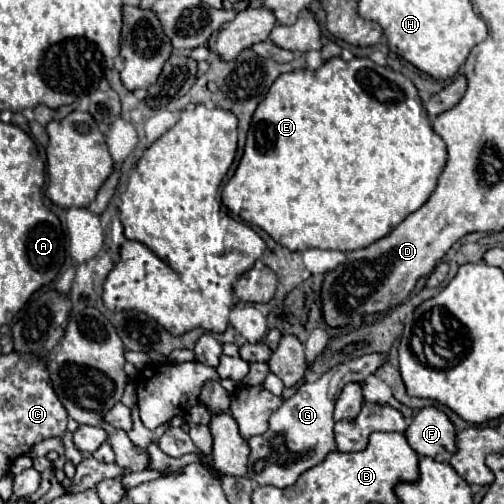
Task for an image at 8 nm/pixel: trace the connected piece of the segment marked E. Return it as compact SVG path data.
M333 57L333 59L325 61L323 67L319 67L317 71L301 69L301 71L283 73L269 87L269 93L265 95L265 99L261 101L261 105L257 105L257 111L253 113L253 125L247 133L245 153L243 153L233 177L225 183L223 193L221 193L221 201L233 215L241 217L245 223L261 227L279 245L283 245L291 251L303 251L305 269L313 275L319 275L319 273L329 273L337 265L341 265L341 261L345 261L343 253L369 247L371 243L387 237L393 227L397 227L407 215L417 211L429 199L429 195L435 191L437 179L439 179L445 163L447 163L445 143L441 141L441 137L437 137L437 133L433 133L431 121L421 105L417 89L405 75L393 71L391 67L379 67L367 57L353 57L351 61L343 61L341 57Z

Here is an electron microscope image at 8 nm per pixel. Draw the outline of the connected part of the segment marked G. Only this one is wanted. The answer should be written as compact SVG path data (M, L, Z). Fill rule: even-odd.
M363 355L359 359L351 359L347 363L335 365L327 373L323 373L315 383L303 383L297 393L283 401L283 405L271 415L269 429L261 435L249 439L249 465L247 477L255 479L259 485L273 485L285 489L297 481L301 473L311 469L313 465L321 463L327 453L335 451L335 437L333 437L333 407L337 399L337 391L341 391L347 383L363 383L369 375L381 367L385 355Z

